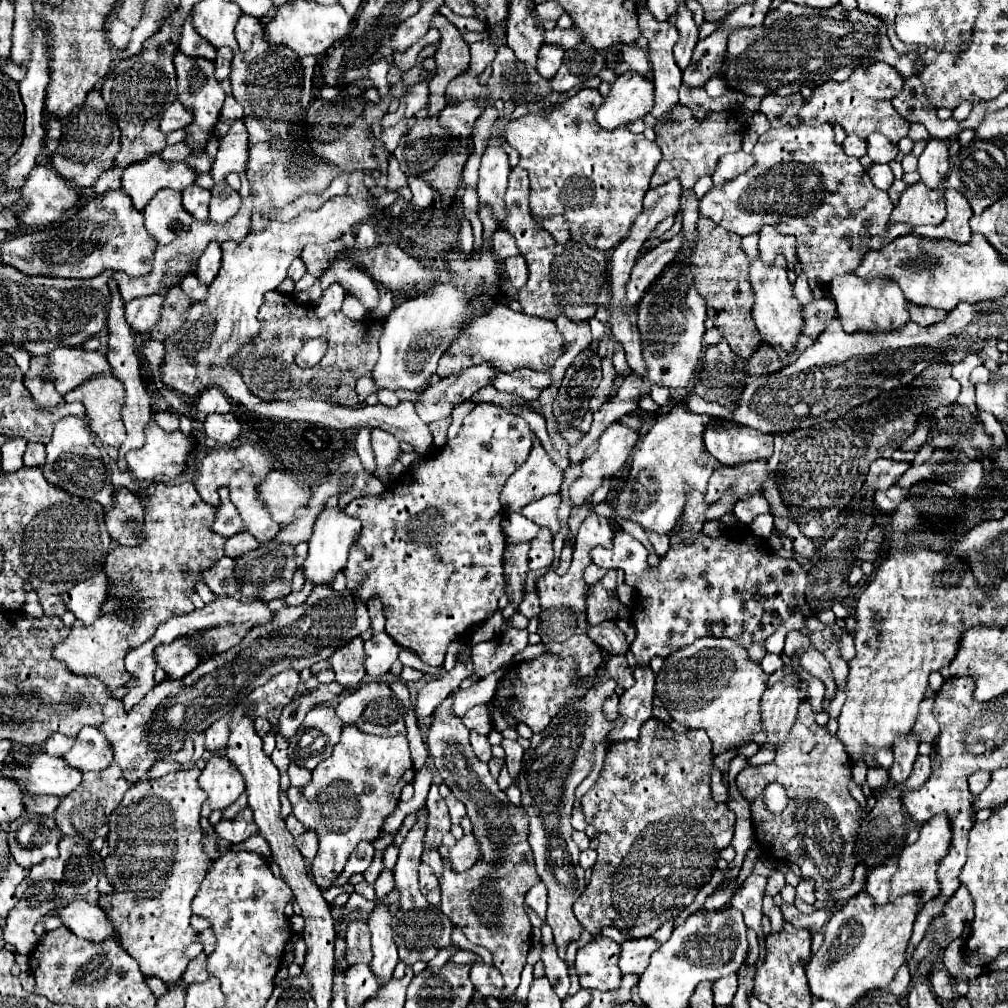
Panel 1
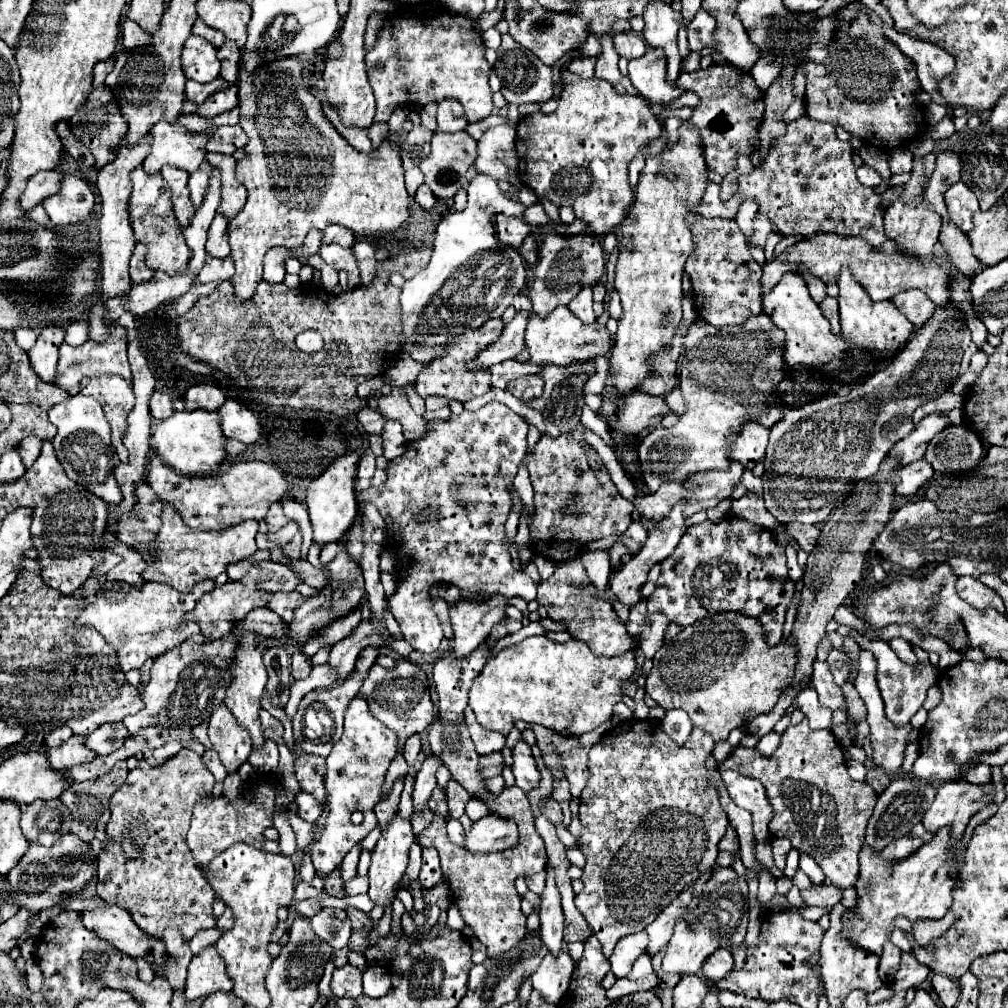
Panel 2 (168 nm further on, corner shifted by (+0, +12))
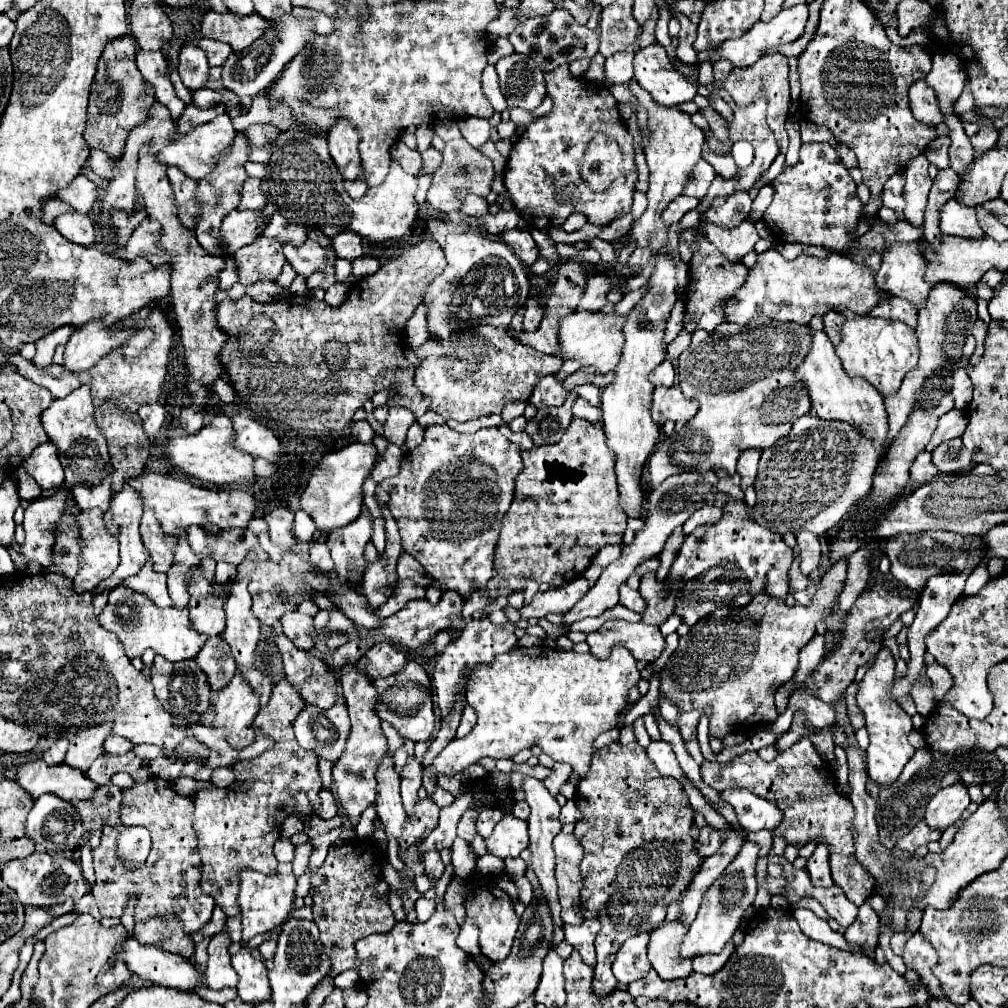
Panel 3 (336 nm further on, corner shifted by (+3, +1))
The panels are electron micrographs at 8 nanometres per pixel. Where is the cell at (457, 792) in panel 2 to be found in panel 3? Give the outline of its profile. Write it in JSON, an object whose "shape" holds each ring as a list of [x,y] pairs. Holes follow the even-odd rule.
{"shape":[[[468,808],[468,810],[462,814],[462,818],[460,818],[460,822],[458,822],[458,836],[460,836],[460,838],[464,838],[464,840],[468,840],[468,842],[474,838],[474,834],[476,834],[476,828],[474,828],[476,816],[478,816],[478,810],[476,810],[476,808]]]}

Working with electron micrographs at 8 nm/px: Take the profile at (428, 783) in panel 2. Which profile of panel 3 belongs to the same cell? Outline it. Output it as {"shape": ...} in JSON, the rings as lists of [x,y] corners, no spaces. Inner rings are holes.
{"shape":[[[516,646],[512,652],[496,656],[492,664],[472,672],[466,702],[476,710],[478,722],[466,738],[448,742],[428,770],[436,776],[458,774],[486,756],[512,758],[520,750],[538,744],[550,758],[568,762],[584,778],[590,768],[594,738],[622,724],[628,690],[638,680],[636,660],[622,646],[616,646],[608,660],[548,646]]]}

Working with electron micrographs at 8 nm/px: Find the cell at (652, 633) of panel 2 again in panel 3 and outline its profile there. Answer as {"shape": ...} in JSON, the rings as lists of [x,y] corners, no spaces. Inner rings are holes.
{"shape":[[[646,572],[640,582],[640,594],[646,600],[646,612],[642,614],[642,622],[662,626],[668,616],[674,614],[674,594],[668,594],[664,582],[656,582],[654,572]]]}

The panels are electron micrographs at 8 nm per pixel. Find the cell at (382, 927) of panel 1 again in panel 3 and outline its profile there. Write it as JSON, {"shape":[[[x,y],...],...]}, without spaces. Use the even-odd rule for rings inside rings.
{"shape":[[[390,754],[384,756],[382,764],[376,770],[378,780],[378,798],[376,812],[382,820],[386,834],[394,840],[400,838],[406,824],[406,812],[400,800],[400,776],[394,772],[394,760]]]}

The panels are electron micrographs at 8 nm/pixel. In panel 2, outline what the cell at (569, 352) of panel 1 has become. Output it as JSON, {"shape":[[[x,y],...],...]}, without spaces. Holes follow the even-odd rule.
{"shape":[[[583,285],[583,289],[577,293],[577,297],[569,303],[569,309],[573,309],[573,313],[583,319],[585,323],[593,323],[595,321],[595,313],[593,313],[593,285]]]}

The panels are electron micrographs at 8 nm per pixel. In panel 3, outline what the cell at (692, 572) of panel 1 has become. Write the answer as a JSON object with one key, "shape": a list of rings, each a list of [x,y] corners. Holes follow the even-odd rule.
{"shape":[[[728,498],[728,504],[722,508],[724,516],[714,526],[702,526],[700,530],[694,530],[690,536],[686,536],[670,572],[666,578],[666,586],[676,592],[676,608],[674,614],[682,618],[686,626],[694,626],[704,616],[712,614],[716,608],[744,608],[752,600],[752,596],[758,596],[760,592],[786,600],[788,594],[788,570],[792,564],[792,548],[788,548],[780,534],[770,532],[756,522],[752,522],[746,514],[746,502]]]}

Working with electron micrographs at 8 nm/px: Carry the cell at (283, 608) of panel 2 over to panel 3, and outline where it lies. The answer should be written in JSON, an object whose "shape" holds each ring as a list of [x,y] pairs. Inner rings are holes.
{"shape":[[[292,610],[292,612],[286,612],[280,616],[280,624],[282,624],[282,632],[294,642],[296,648],[302,648],[302,650],[312,648],[310,632],[314,628],[314,622],[310,616]]]}

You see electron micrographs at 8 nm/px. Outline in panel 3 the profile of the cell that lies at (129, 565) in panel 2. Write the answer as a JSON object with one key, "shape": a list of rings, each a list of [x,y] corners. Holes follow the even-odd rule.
{"shape":[[[150,560],[144,564],[144,568],[136,576],[124,580],[124,586],[138,590],[140,594],[148,596],[158,606],[170,606],[172,604],[172,600],[168,596],[168,588],[166,588],[166,574],[154,572]]]}

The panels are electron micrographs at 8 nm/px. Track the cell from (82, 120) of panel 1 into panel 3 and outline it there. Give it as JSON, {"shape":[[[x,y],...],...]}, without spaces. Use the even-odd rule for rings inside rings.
{"shape":[[[130,34],[110,42],[98,60],[98,70],[96,70],[92,94],[90,94],[88,124],[84,130],[84,140],[88,142],[90,148],[104,150],[114,160],[122,156],[128,132],[146,120],[148,108],[154,102],[154,88],[142,78],[140,70],[134,64],[136,48],[138,44]]]}

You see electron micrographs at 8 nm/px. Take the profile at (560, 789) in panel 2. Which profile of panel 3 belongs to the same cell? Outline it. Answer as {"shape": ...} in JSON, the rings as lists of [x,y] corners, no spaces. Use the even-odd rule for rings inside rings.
{"shape":[[[554,764],[552,774],[544,780],[546,788],[548,788],[554,796],[558,796],[558,794],[560,794],[560,788],[566,784],[570,772],[572,772],[572,766],[570,766],[570,764]]]}

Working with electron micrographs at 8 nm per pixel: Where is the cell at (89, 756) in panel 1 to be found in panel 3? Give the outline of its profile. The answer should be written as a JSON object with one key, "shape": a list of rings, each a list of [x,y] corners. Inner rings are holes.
{"shape":[[[108,736],[108,740],[104,740],[104,754],[126,754],[134,748],[134,744],[126,738],[120,738],[120,736]]]}

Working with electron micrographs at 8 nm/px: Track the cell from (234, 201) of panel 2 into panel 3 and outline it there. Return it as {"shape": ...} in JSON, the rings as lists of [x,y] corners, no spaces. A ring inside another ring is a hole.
{"shape":[[[248,178],[244,182],[242,194],[240,194],[240,204],[238,210],[260,210],[264,206],[266,198],[260,190],[260,180],[258,178]]]}

